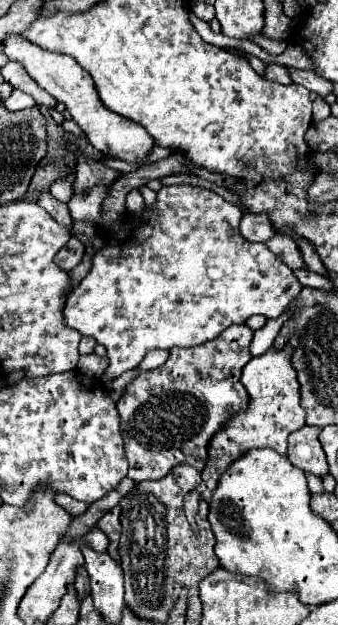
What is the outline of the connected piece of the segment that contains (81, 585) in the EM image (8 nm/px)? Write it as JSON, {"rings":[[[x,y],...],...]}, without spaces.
{"rings":[[[84,567],[77,571],[74,586],[76,587],[80,602],[90,594],[89,575]]]}

